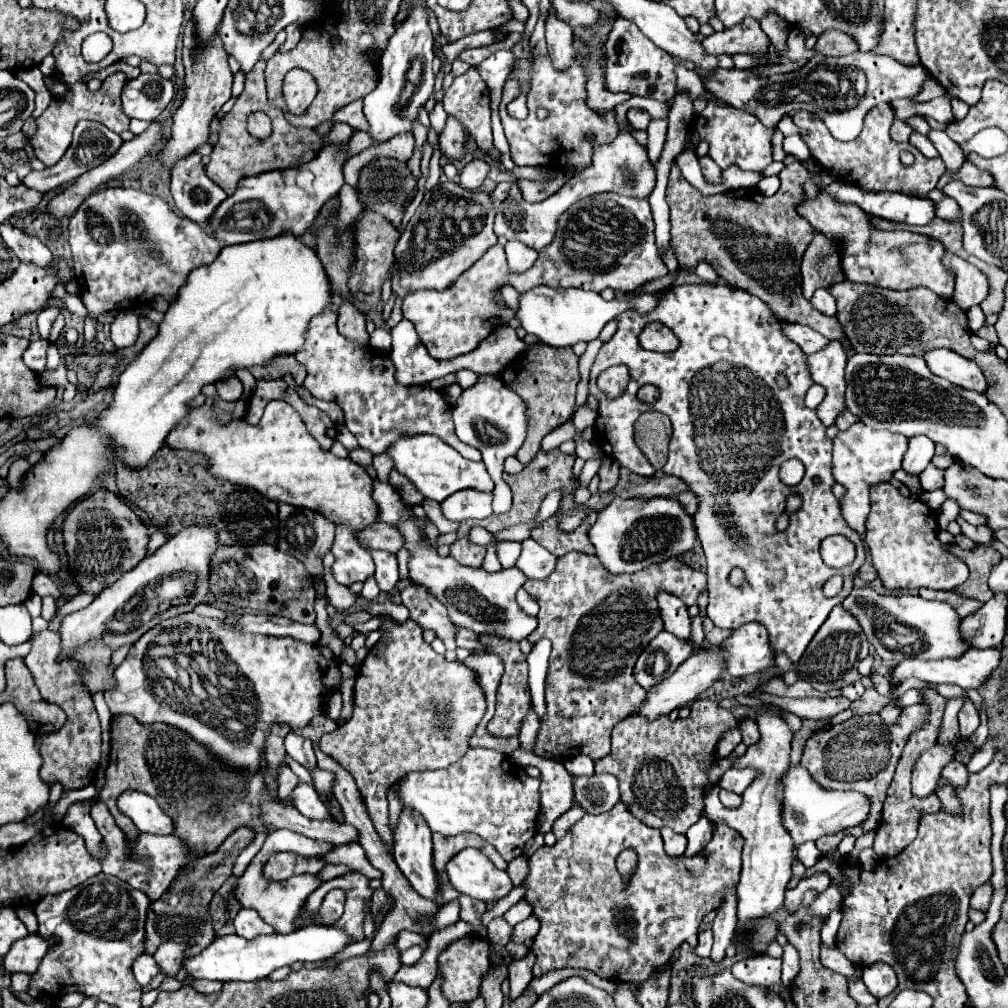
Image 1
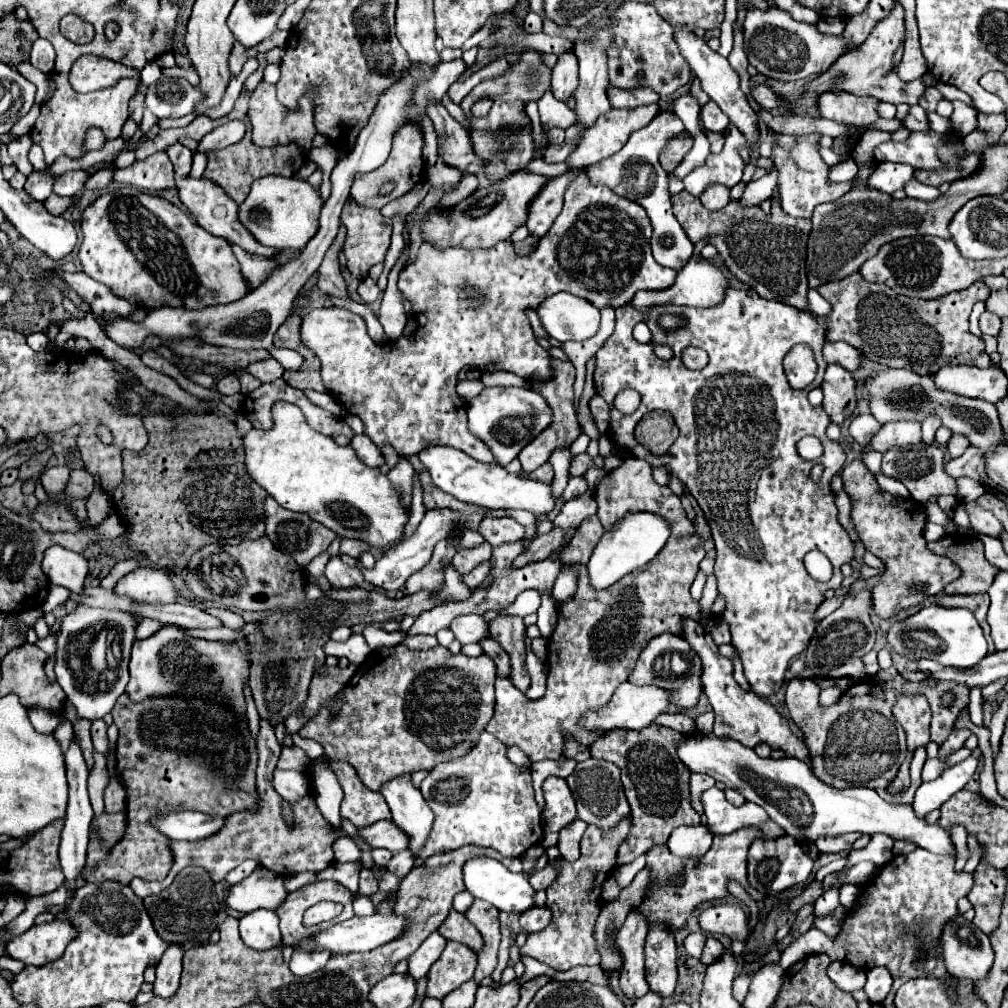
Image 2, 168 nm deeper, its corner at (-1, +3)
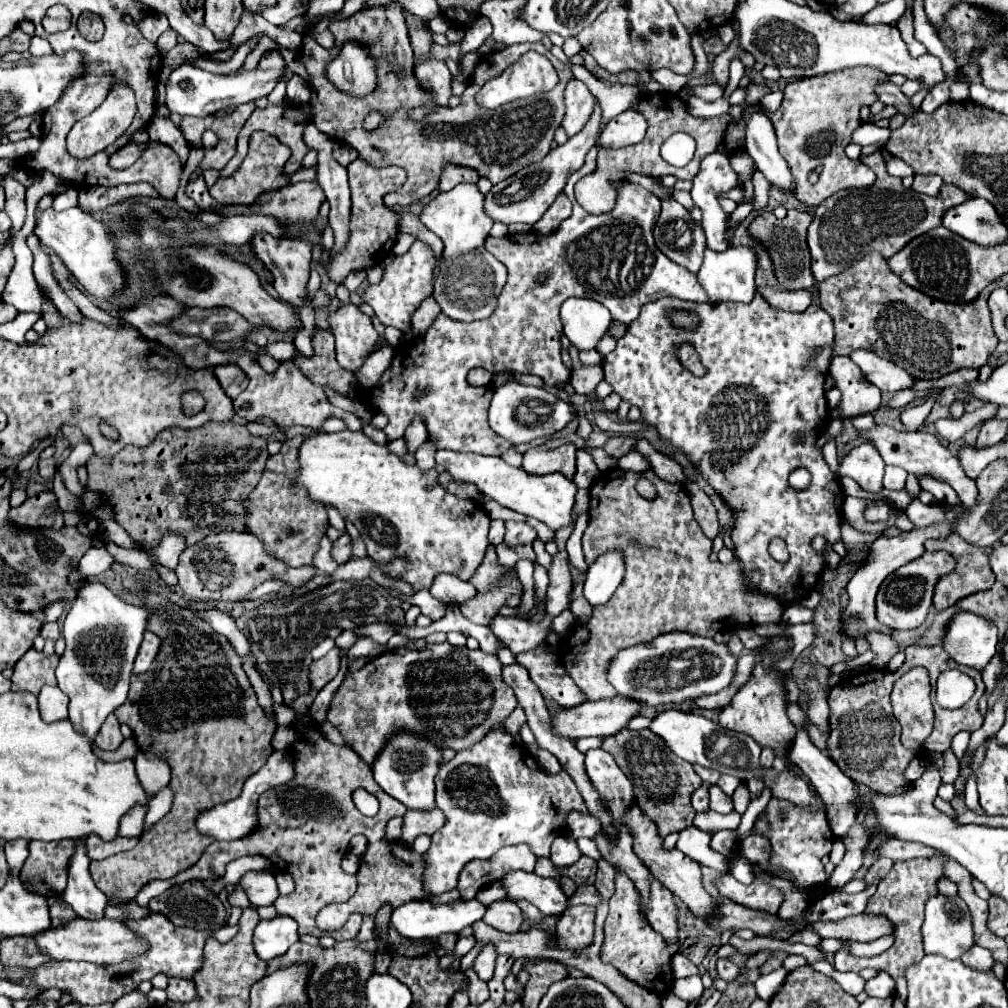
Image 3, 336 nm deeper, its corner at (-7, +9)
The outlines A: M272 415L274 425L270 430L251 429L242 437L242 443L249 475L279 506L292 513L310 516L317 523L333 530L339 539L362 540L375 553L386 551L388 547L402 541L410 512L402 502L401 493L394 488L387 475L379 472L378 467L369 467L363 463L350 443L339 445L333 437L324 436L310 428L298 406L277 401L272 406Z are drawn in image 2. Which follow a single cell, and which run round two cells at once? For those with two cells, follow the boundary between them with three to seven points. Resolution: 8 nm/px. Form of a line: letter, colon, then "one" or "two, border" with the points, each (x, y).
A: one

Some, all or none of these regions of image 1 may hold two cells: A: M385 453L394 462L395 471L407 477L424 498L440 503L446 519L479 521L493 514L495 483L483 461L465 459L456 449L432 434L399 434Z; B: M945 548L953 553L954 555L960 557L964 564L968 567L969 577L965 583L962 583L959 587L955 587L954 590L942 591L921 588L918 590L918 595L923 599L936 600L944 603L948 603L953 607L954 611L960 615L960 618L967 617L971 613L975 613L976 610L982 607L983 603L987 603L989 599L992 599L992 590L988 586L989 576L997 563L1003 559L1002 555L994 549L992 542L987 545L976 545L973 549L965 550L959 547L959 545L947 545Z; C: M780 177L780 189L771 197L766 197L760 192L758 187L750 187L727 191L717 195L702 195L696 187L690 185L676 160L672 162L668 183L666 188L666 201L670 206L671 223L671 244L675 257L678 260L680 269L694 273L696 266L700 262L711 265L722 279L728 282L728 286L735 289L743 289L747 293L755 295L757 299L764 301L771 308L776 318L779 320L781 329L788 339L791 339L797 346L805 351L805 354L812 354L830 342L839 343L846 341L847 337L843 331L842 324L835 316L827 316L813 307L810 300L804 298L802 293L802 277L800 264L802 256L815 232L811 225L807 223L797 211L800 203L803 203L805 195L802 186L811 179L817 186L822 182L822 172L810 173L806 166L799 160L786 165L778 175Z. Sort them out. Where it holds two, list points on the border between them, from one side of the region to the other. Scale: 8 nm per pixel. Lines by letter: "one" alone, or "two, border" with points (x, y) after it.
A: two, border (492, 492), (466, 487), (457, 490), (439, 502)
B: two, border (952, 590), (962, 596), (977, 599), (982, 603)
C: two, border (779, 320), (785, 319), (810, 326), (831, 341)

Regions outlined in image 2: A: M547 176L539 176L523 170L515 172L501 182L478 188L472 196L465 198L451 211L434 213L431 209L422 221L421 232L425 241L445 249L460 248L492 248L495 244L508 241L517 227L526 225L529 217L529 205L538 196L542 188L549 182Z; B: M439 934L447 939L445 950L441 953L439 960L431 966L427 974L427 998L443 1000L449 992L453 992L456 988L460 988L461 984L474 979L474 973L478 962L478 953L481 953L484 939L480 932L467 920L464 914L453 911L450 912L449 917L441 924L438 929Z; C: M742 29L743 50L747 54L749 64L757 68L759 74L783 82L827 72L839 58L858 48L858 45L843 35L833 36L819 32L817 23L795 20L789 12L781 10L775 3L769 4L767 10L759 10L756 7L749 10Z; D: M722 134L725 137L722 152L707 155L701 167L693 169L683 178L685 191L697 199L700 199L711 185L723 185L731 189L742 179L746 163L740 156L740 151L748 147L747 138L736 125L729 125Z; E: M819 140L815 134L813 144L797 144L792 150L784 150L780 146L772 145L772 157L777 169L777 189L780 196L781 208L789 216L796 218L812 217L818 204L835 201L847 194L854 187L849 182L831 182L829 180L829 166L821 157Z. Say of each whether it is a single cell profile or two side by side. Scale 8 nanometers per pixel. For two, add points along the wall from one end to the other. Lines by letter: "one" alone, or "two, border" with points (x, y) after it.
A: one
B: two, border (448, 941), (464, 943), (477, 953)
C: one
D: one
E: one

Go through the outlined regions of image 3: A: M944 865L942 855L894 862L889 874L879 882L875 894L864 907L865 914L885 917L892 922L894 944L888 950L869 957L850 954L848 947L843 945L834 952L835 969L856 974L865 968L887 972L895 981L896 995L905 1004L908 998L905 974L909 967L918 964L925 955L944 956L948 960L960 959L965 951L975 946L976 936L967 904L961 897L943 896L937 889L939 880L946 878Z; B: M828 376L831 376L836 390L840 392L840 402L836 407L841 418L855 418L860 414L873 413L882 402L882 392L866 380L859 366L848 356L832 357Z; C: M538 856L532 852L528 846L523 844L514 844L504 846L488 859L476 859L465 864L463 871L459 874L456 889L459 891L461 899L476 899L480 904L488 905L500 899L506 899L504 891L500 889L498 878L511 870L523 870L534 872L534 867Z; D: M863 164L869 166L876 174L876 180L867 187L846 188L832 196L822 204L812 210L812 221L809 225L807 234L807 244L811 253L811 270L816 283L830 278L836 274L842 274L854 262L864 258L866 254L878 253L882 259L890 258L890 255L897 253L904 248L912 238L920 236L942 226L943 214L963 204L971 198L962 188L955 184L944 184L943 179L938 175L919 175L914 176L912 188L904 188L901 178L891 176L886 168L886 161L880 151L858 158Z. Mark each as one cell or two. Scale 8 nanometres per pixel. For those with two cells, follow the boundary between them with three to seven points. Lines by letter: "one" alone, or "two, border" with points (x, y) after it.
A: two, border (939, 894), (933, 895), (925, 903), (923, 910), (920, 931), (923, 951), (926, 954)
B: one
C: two, border (497, 881), (484, 885), (473, 896), (474, 898)
D: two, border (943, 184), (939, 187), (936, 194), (918, 192), (911, 188)

